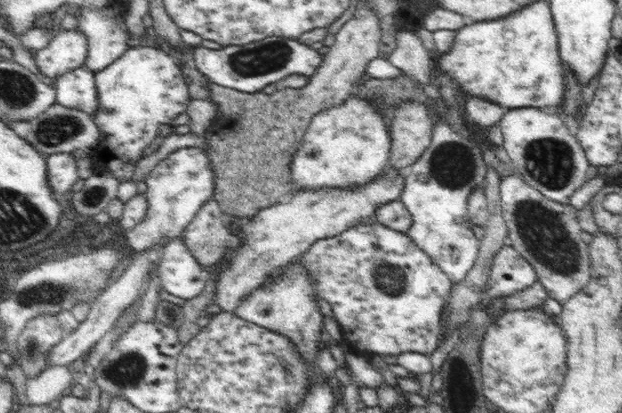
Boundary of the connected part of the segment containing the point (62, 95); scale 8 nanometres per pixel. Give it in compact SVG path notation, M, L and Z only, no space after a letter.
M84 67L57 77L54 82L56 103L92 116L98 110L98 91L95 73Z

